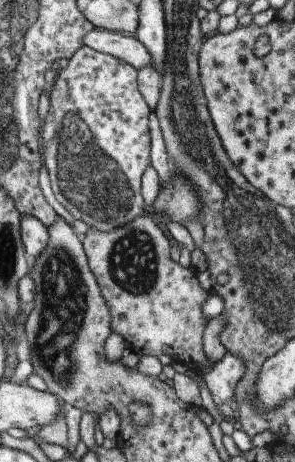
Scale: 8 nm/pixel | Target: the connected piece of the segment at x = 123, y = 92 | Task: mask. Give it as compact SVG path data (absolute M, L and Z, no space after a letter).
M82 46L68 60L68 65L62 69L61 73L57 74L55 84L50 88L49 102L50 109L45 118L43 129L41 130L41 150L43 164L49 171L52 191L58 202L73 216L75 219L84 221L89 227L98 229L102 233L110 233L118 227L129 224L136 217L142 216L146 211L146 203L142 199L142 191L140 190L142 175L148 169L150 164L150 129L148 128L148 117L151 109L148 107L144 97L138 89L138 70L132 65L128 65L125 61L116 59L114 55L108 53L100 53L88 46Z

